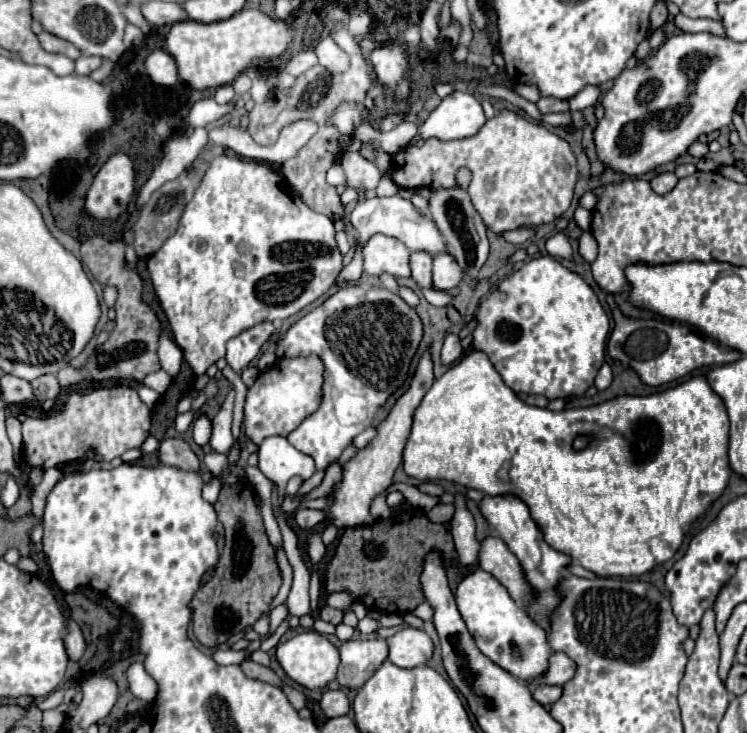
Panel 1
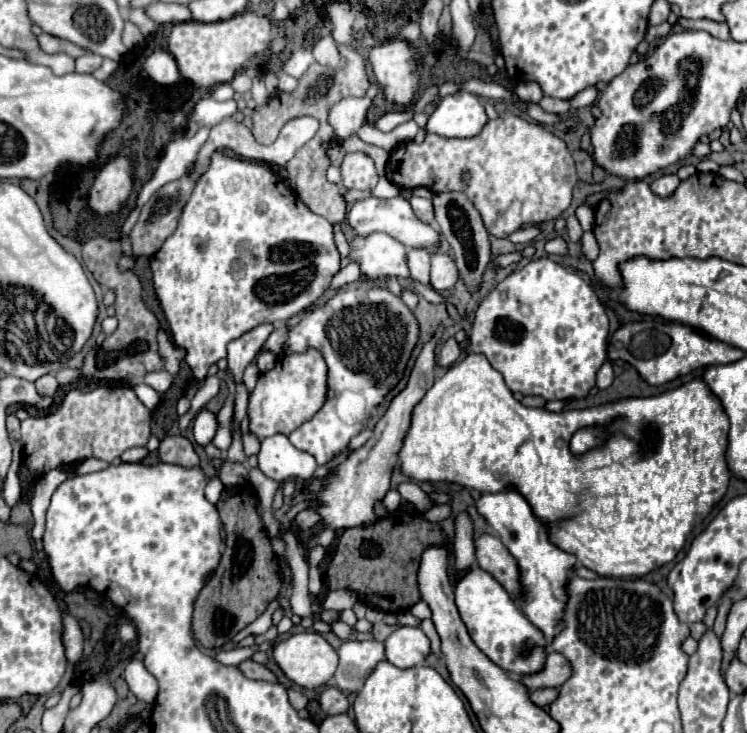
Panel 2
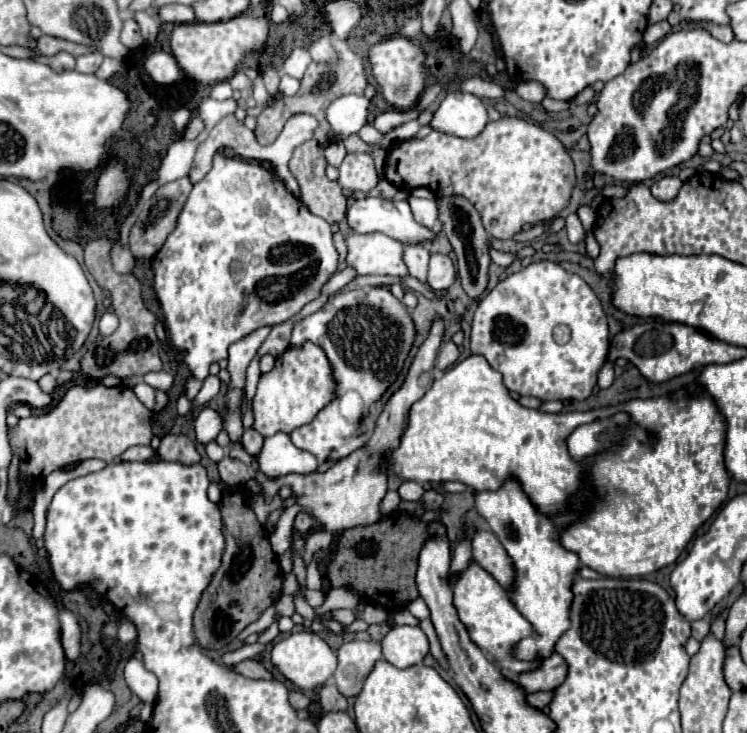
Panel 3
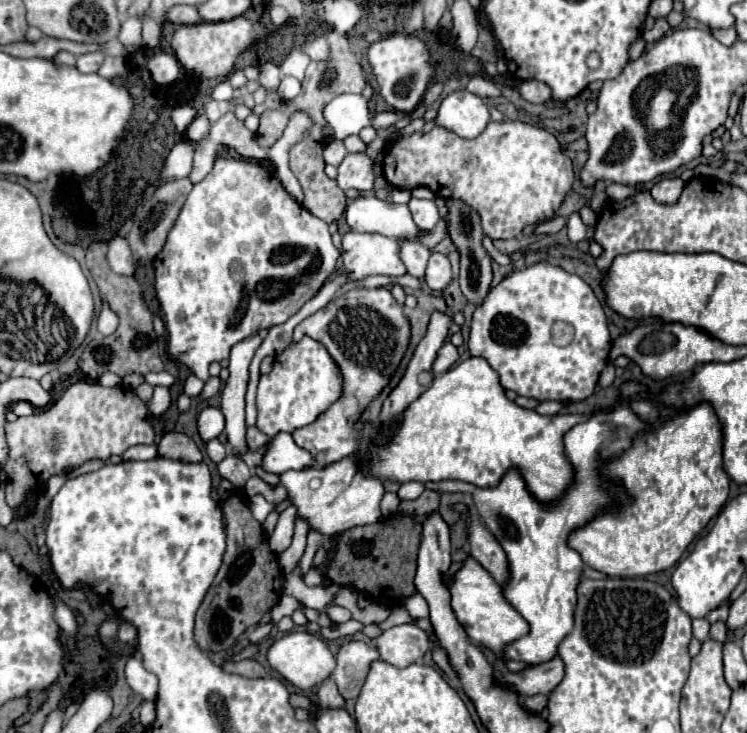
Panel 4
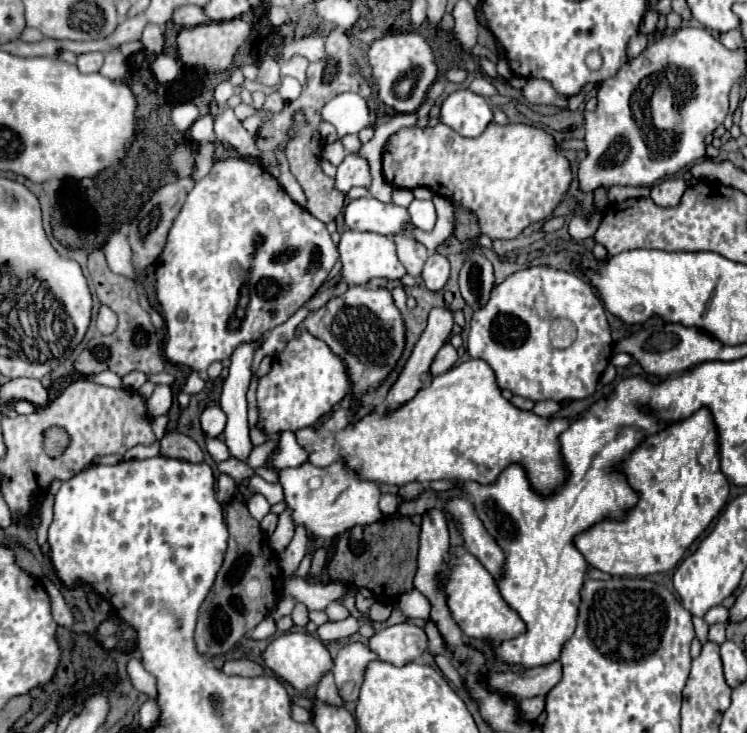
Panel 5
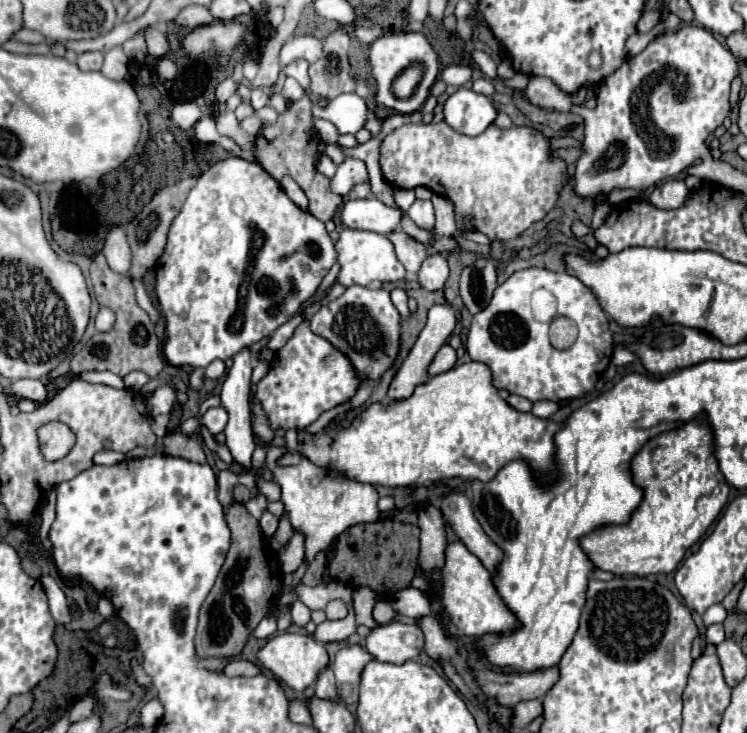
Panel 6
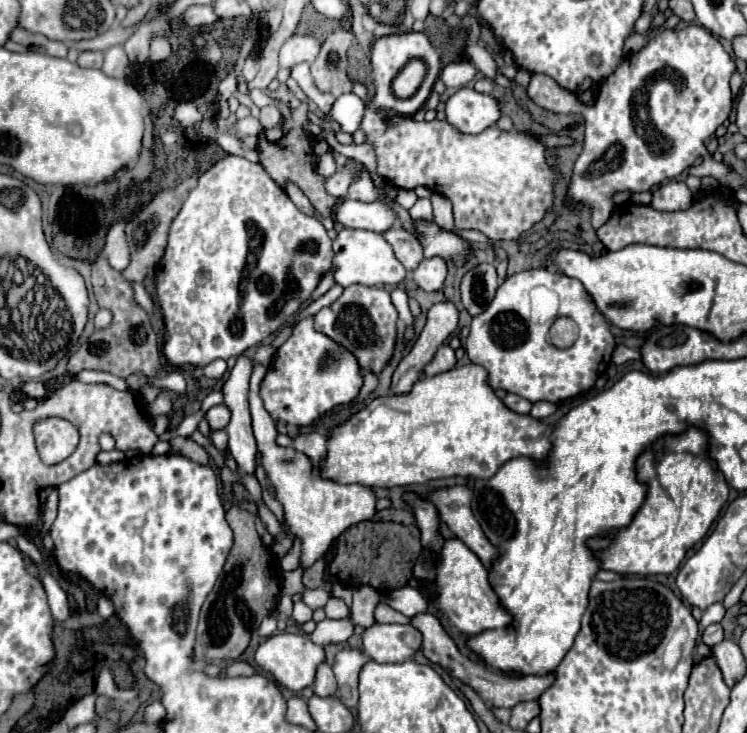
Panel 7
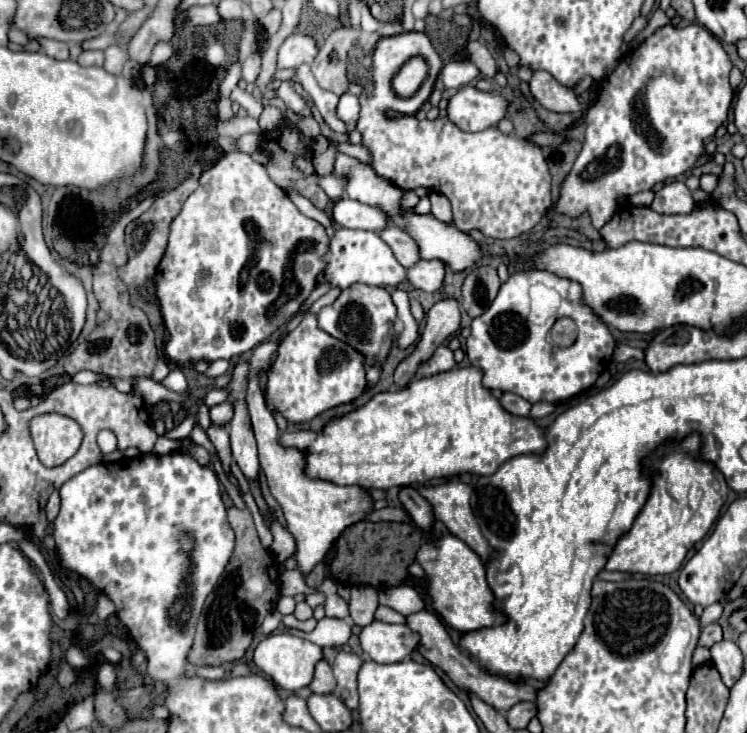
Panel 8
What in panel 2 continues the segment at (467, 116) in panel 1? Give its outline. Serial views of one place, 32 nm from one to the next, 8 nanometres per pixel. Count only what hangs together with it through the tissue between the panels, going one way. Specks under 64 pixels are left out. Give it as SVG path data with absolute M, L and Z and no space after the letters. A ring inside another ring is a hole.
M458 90L442 98L430 114L424 130L426 134L438 134L442 138L472 138L484 128L486 122L488 116L478 96Z

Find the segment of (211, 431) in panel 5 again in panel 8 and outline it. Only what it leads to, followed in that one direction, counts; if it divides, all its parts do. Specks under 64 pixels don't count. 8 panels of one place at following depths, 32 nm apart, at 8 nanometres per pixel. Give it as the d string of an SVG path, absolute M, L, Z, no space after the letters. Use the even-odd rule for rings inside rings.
M228 402L210 408L212 426L226 426L230 420L232 420L232 406Z

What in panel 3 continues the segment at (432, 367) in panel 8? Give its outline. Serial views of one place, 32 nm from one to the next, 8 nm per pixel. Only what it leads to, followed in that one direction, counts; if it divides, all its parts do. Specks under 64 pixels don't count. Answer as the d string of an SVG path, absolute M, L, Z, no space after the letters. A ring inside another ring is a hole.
M448 340L446 344L442 344L440 352L438 352L438 358L436 358L436 368L438 370L446 370L448 366L452 366L456 360L458 360L460 352L458 352L458 346L456 346L456 356L454 356L454 342Z

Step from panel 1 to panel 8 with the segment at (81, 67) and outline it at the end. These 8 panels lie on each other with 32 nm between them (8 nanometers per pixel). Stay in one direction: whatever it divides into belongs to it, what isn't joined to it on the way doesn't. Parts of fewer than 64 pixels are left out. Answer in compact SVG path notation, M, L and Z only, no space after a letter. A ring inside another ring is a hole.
M86 50L78 56L80 66L102 66L104 64L104 52L100 50Z

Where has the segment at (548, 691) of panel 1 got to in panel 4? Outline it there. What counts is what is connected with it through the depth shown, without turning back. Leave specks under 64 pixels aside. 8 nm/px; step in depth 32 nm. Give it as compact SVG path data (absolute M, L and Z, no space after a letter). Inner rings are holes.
M534 694L534 696L524 696L522 698L522 704L524 708L528 708L530 712L538 714L544 710L544 706L548 704L548 694Z

